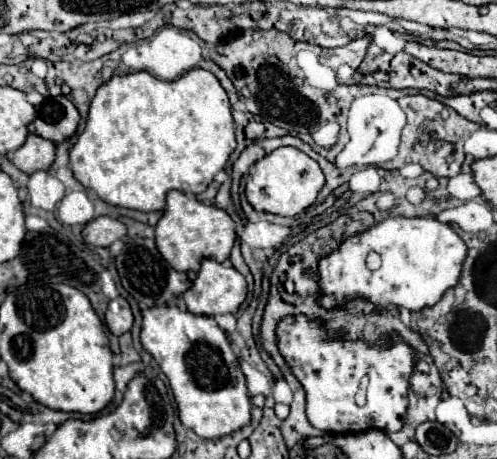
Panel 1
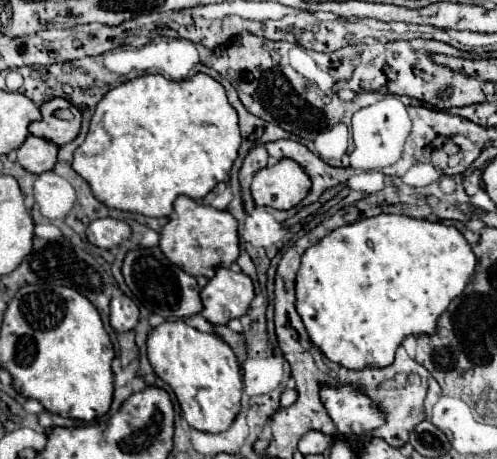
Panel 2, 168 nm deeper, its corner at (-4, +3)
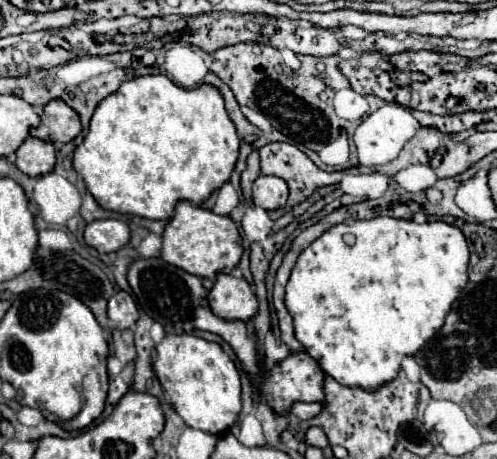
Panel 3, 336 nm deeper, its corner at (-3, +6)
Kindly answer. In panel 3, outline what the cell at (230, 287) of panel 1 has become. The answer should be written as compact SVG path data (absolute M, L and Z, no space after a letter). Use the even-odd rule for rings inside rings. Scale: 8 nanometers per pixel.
M218 274L210 294L208 294L210 310L224 320L250 320L256 310L258 302L244 278L234 278L232 274Z

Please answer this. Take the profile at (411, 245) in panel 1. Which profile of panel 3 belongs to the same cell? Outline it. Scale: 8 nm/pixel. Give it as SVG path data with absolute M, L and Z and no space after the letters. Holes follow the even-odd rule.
M378 216L372 220L354 220L354 222L344 222L338 226L332 226L316 238L300 256L298 262L290 274L288 286L286 286L286 308L294 318L294 332L296 338L302 342L306 352L322 366L326 374L330 374L334 380L338 380L344 386L352 388L364 388L364 390L374 390L376 386L390 382L396 378L400 370L400 360L408 354L416 354L444 324L446 314L452 308L452 302L460 296L460 290L468 282L468 260L470 260L470 250L466 244L466 238L462 230L456 226L450 226L446 222L426 222L426 224L416 224L414 220L402 220L402 218L390 218L390 216Z

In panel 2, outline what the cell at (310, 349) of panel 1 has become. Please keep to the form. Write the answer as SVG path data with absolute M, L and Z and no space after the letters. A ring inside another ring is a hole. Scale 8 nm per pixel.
M343 385L343 389L323 389L323 405L331 413L341 433L365 433L383 423L383 413L371 405L369 397L363 397L355 385Z

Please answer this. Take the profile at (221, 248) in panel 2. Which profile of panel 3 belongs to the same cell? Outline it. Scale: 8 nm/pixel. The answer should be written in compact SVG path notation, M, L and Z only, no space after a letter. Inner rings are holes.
M186 200L176 204L174 218L166 224L162 234L162 258L168 264L174 264L194 276L216 280L220 272L230 274L232 268L240 262L242 244L236 222L230 216L214 214L212 210L194 206Z

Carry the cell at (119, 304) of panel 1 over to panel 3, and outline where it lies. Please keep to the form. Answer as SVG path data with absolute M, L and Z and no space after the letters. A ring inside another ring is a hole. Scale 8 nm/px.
M118 290L110 300L108 300L108 318L114 328L126 330L134 328L138 320L138 308L132 300L132 296L124 290Z

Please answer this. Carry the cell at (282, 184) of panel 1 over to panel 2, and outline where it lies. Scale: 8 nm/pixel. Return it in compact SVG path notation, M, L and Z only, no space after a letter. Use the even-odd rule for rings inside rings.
M277 161L255 173L251 183L251 193L255 205L265 205L273 209L291 209L305 199L311 189L311 179L295 161Z

